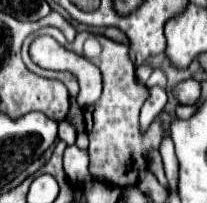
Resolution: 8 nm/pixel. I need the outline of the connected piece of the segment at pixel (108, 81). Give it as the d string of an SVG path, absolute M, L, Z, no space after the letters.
M100 37L100 45L102 45L102 53L98 57L92 57L90 61L102 73L102 95L94 107L84 109L86 133L90 139L90 147L88 147L90 173L96 177L104 177L108 183L118 187L136 185L138 173L148 167L148 151L152 147L160 147L162 131L168 131L174 117L162 111L148 127L148 133L142 135L138 131L138 115L148 97L148 89L138 85L134 77L136 67L128 59L126 45L106 37Z

